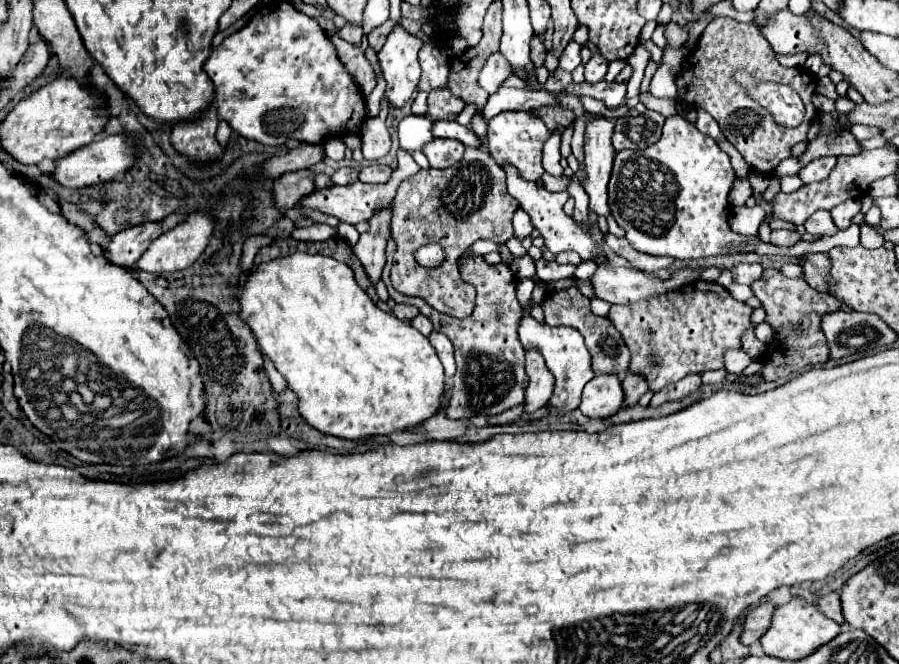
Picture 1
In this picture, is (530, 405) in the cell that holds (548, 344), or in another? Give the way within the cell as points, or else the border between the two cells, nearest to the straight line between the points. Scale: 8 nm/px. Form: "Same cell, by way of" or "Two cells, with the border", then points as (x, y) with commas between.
Two cells, with the border (525, 350), (538, 348), (544, 357), (545, 366), (548, 367), (555, 379), (554, 390), (546, 406)

